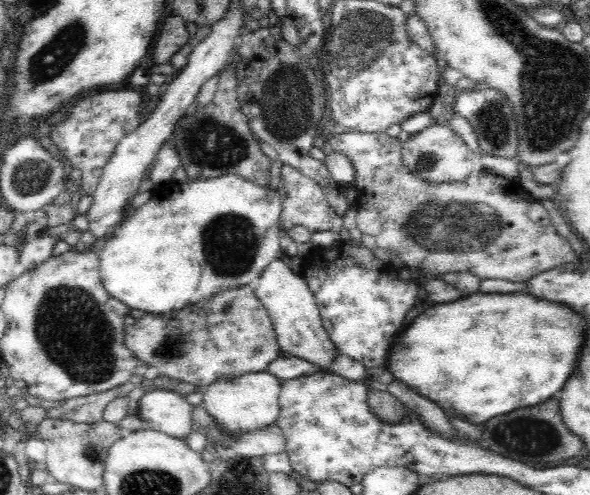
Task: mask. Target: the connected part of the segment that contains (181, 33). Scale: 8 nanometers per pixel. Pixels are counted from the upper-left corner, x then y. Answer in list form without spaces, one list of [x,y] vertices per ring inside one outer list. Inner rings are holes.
[[[168,16],[159,32],[160,36],[155,39],[153,46],[156,66],[168,63],[171,57],[189,42],[186,22],[180,16]]]

